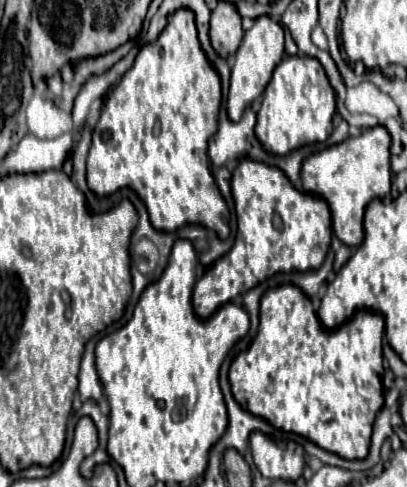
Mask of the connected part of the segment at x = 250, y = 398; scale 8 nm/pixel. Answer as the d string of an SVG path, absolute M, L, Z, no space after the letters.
M280 285L262 297L258 335L230 365L234 399L276 429L296 433L344 459L364 459L372 423L384 405L382 337L382 315L360 311L342 327L324 329L302 291Z

